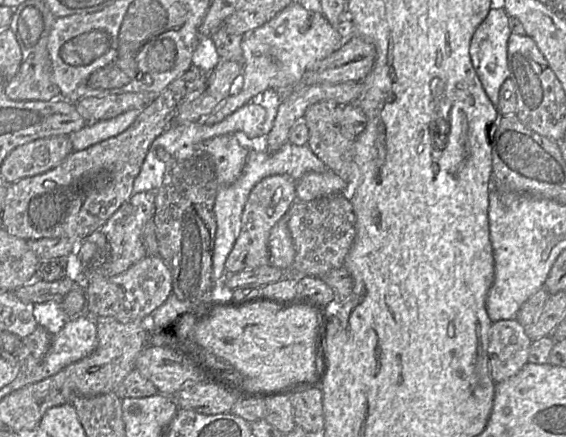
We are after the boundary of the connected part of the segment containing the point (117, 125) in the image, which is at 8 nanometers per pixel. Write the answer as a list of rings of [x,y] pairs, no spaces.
[[[131,109],[117,117],[87,124],[82,129],[69,134],[73,150],[85,150],[95,144],[121,134],[133,124],[140,112],[140,109]]]

